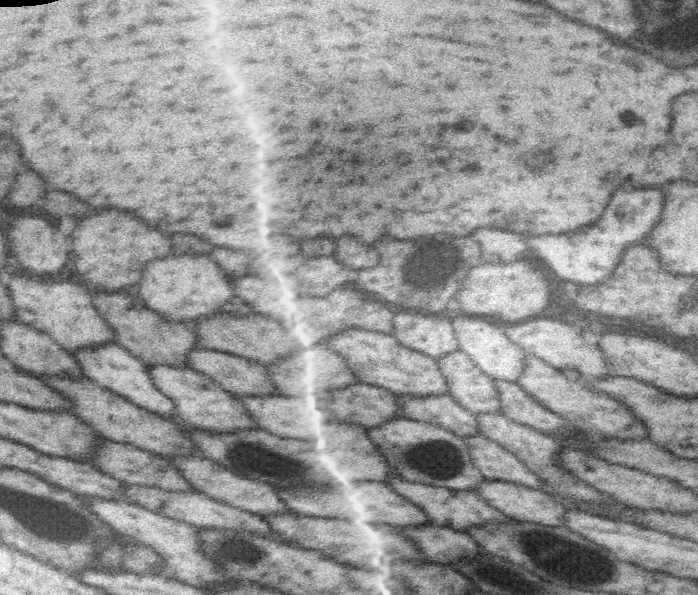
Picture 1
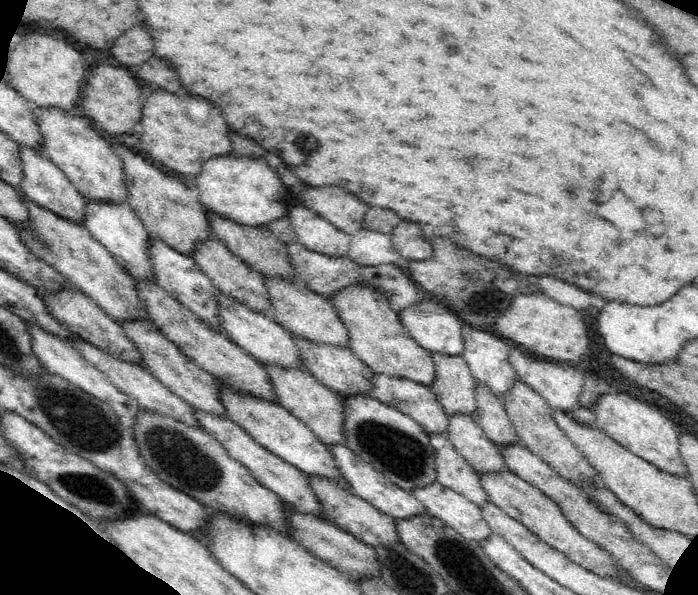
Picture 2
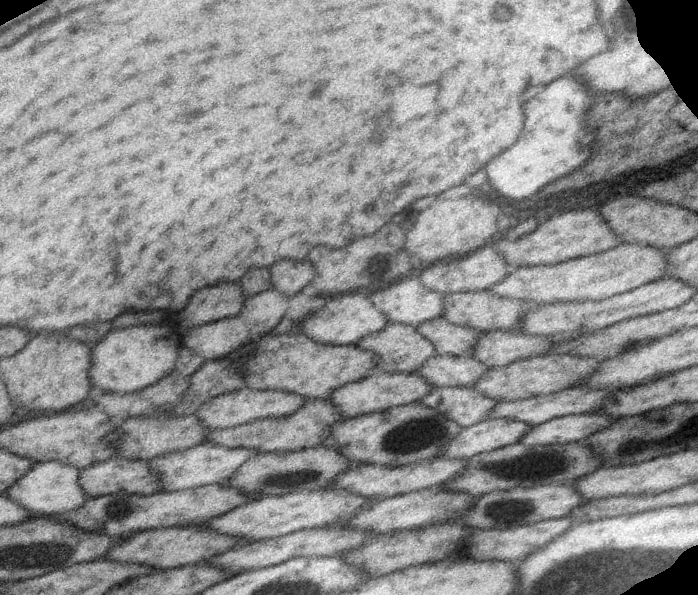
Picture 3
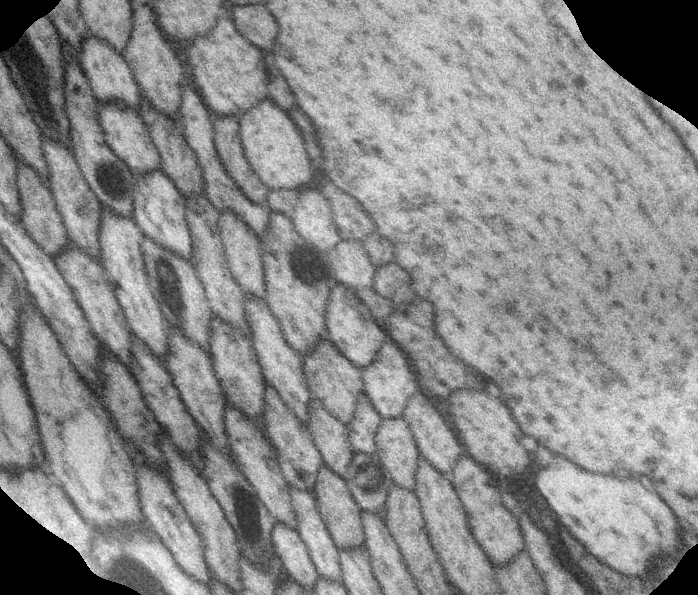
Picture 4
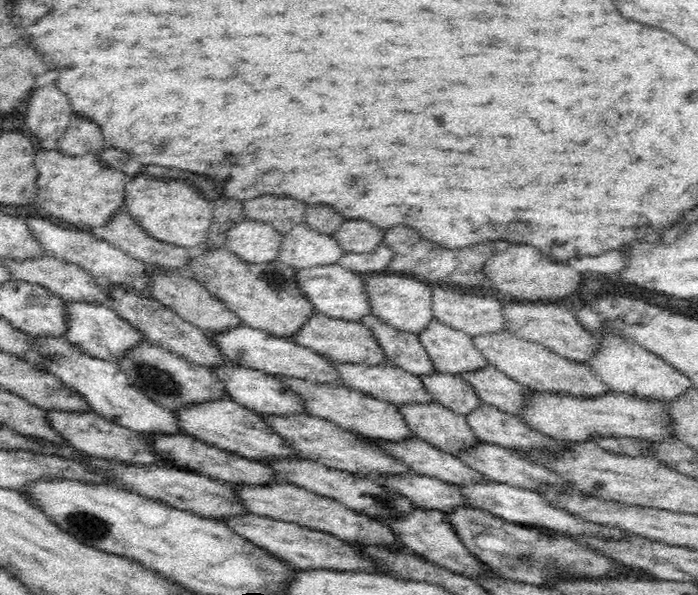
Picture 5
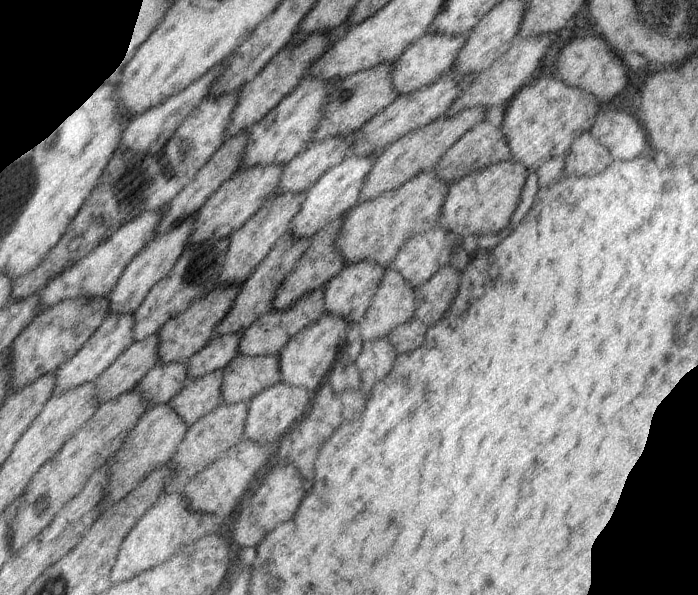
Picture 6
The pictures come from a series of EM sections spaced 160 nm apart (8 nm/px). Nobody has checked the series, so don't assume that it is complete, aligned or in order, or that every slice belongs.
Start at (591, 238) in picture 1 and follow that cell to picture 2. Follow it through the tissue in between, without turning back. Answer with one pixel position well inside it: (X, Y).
(649, 336)

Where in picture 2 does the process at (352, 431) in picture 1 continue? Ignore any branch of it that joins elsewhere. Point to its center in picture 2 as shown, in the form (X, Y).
(316, 406)

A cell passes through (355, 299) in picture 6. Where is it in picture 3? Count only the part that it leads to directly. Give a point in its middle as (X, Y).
(346, 320)

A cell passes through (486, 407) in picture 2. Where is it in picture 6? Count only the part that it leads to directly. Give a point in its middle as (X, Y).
(267, 334)

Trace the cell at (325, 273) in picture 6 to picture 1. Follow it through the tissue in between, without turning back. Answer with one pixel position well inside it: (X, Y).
(470, 389)

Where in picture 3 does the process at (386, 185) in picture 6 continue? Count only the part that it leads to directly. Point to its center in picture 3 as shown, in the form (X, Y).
(238, 408)

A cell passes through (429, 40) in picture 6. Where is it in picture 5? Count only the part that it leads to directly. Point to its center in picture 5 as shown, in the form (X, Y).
(93, 328)

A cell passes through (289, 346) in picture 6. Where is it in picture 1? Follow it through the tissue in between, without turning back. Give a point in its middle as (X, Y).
(497, 357)

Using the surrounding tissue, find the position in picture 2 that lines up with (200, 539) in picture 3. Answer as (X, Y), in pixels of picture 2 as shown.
(159, 350)

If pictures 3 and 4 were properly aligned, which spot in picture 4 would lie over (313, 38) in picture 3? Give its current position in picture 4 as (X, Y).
(622, 238)

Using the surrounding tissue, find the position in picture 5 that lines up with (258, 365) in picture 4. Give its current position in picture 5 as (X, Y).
(310, 389)

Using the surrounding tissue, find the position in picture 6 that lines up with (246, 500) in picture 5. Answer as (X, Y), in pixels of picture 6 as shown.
(183, 143)

